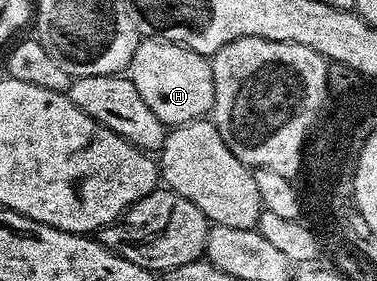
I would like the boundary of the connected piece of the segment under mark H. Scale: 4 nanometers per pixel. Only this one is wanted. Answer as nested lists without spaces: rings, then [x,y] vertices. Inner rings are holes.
[[[159,38],[140,40],[136,43],[136,51],[132,57],[130,77],[134,88],[138,88],[138,96],[146,100],[146,108],[162,120],[165,127],[181,126],[187,122],[198,122],[207,119],[212,113],[214,104],[214,72],[211,61],[205,55],[194,52],[185,46],[173,42],[161,42]]]

